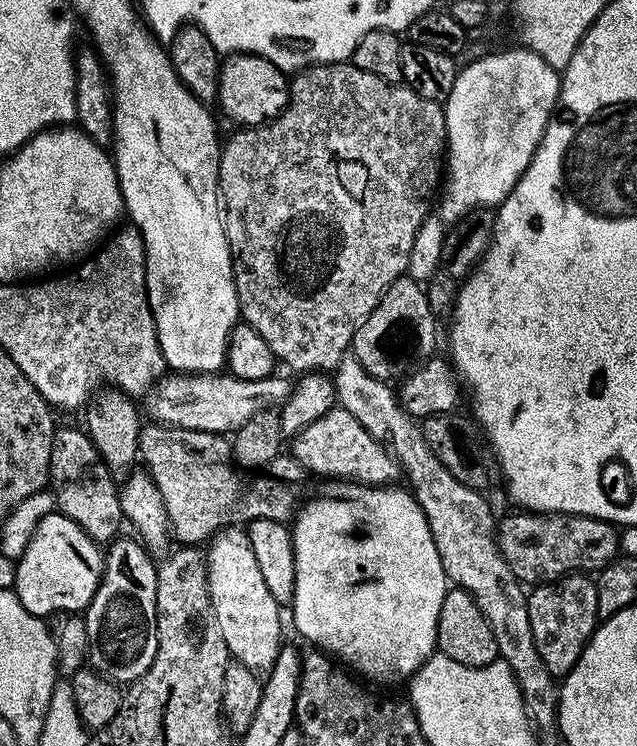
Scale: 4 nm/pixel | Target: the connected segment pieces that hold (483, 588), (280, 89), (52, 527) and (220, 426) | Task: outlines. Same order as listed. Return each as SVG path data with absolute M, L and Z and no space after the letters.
M345 354L338 362L334 383L337 405L350 410L350 414L362 422L362 430L378 441L400 465L403 479L408 479L407 487L430 526L445 576L455 587L471 594L486 622L490 622L499 659L506 661L510 670L514 670L514 678L522 690L524 708L533 725L540 730L555 729L560 707L558 680L550 674L550 670L546 670L546 662L542 662L542 654L538 654L538 646L534 646L534 630L530 630L528 609L529 593L510 570L496 545L498 516L492 513L491 506L484 501L481 493L458 482L458 478L454 478L454 474L450 474L450 470L434 458L434 450L426 446L423 427L400 407L391 383L374 378L374 374L367 372L362 362L351 354Z
M252 52L229 55L220 65L218 94L215 103L236 123L236 126L267 124L288 105L289 77L274 62Z
M58 510L46 514L46 518L38 522L30 546L26 546L22 558L15 561L16 597L32 616L48 618L55 613L83 613L100 585L104 557L101 545L91 540L73 520Z
M168 374L157 380L152 391L147 393L148 412L152 415L149 417L157 424L169 424L171 428L235 434L254 418L254 414L275 409L288 399L294 384L280 375L243 380L231 374Z

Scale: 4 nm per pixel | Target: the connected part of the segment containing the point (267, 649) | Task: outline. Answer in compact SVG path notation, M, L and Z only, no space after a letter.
M228 526L217 532L207 545L206 559L210 602L214 610L216 625L218 630L222 630L222 638L228 647L229 657L237 664L246 665L251 672L267 673L268 668L274 666L274 658L282 643L282 637L280 637L280 612L282 612L282 608L281 605L274 602L270 590L266 590L266 582L262 579L262 574L258 571L258 561L254 558L254 550L250 550L250 538L247 531L240 526Z

